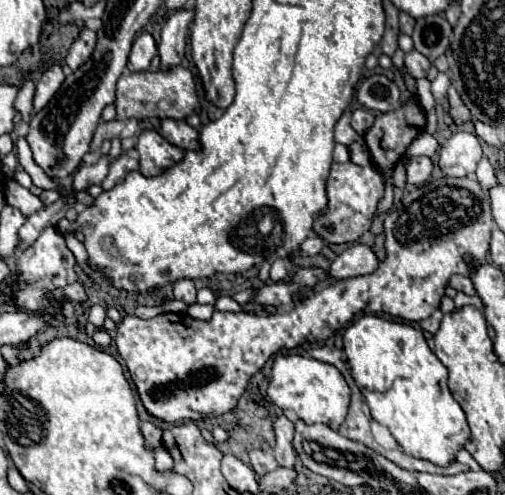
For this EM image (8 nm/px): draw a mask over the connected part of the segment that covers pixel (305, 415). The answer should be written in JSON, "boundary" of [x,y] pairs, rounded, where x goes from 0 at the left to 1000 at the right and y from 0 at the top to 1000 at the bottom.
{"boundary":[[[592,717],[545,721],[529,794],[549,822],[556,822],[560,830],[564,826],[584,830],[588,842],[608,859],[640,855],[651,859],[655,867],[671,867],[675,851],[683,851],[691,826],[691,798],[695,798],[691,778],[659,737],[624,725],[604,725]]]}

